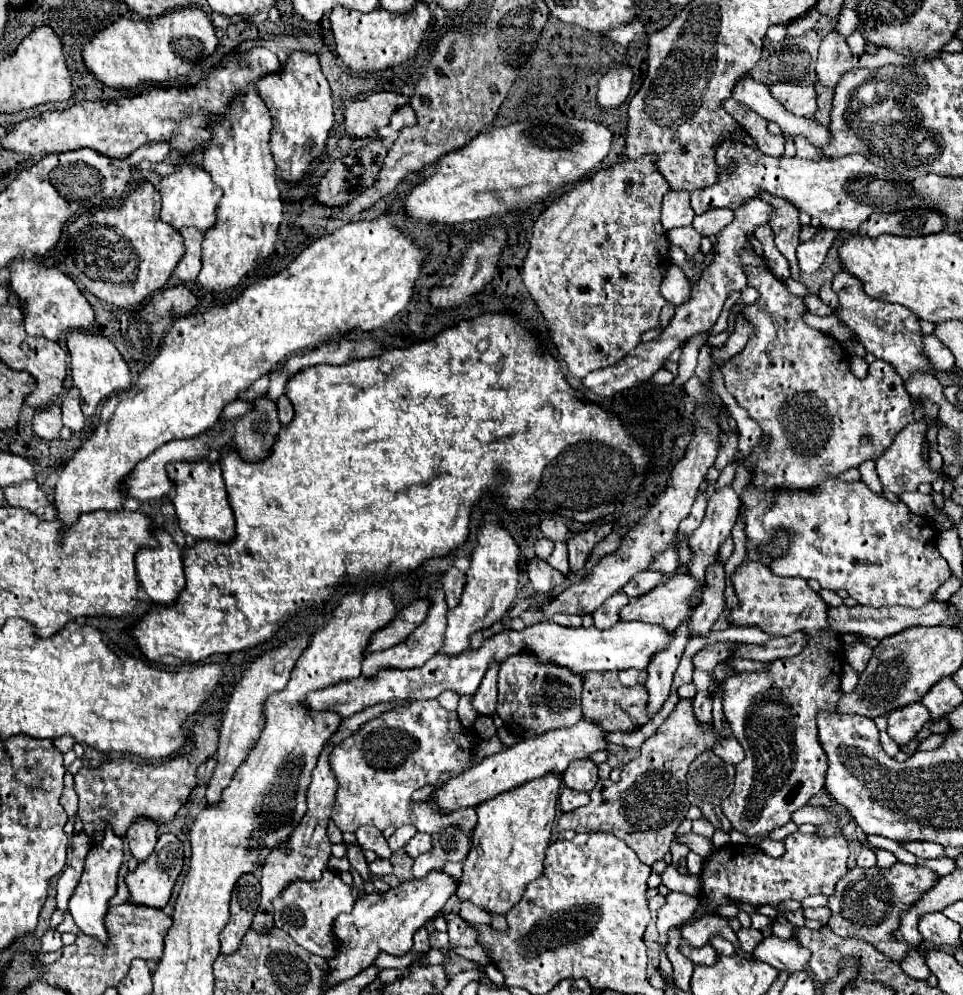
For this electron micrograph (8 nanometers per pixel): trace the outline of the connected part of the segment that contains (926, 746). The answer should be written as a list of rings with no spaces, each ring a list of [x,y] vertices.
[[[931,734],[931,736],[927,736],[927,740],[923,740],[919,744],[919,750],[937,750],[943,742],[945,742],[943,734]]]

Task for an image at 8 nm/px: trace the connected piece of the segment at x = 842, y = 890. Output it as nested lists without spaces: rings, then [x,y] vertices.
[[[895,862],[889,868],[861,868],[855,866],[851,868],[835,886],[835,894],[829,898],[829,908],[831,908],[831,918],[829,918],[829,928],[847,938],[861,938],[873,944],[881,954],[885,954],[887,960],[901,964],[909,950],[919,950],[919,946],[903,944],[895,938],[895,932],[899,930],[899,920],[911,904],[919,902],[919,898],[929,892],[935,884],[939,882],[939,876],[919,864],[905,864],[905,862]]]

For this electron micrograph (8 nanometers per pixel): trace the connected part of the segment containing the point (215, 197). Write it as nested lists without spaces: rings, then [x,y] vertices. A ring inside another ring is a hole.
[[[183,164],[175,174],[165,176],[159,182],[159,192],[163,200],[161,208],[161,220],[171,224],[175,230],[181,228],[199,228],[201,232],[207,232],[217,222],[217,206],[221,200],[221,188],[211,182],[211,176],[205,170],[193,170],[187,164]]]

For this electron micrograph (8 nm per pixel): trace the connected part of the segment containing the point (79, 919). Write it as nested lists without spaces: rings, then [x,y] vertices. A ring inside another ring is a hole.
[[[107,826],[105,840],[91,848],[91,852],[85,860],[85,870],[83,870],[81,882],[69,900],[69,914],[73,916],[73,920],[81,928],[81,932],[99,940],[105,946],[111,942],[107,926],[105,926],[105,916],[109,910],[109,900],[117,894],[117,876],[119,876],[121,864],[123,864],[123,840],[119,836],[115,836],[111,832],[111,828]]]

